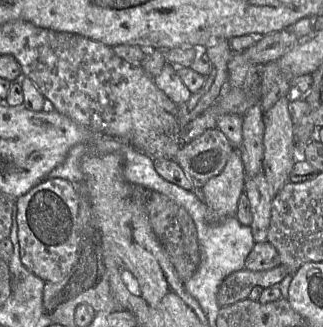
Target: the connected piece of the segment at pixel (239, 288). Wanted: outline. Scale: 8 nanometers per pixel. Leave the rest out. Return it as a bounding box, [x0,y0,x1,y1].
[217,264,288,308]

